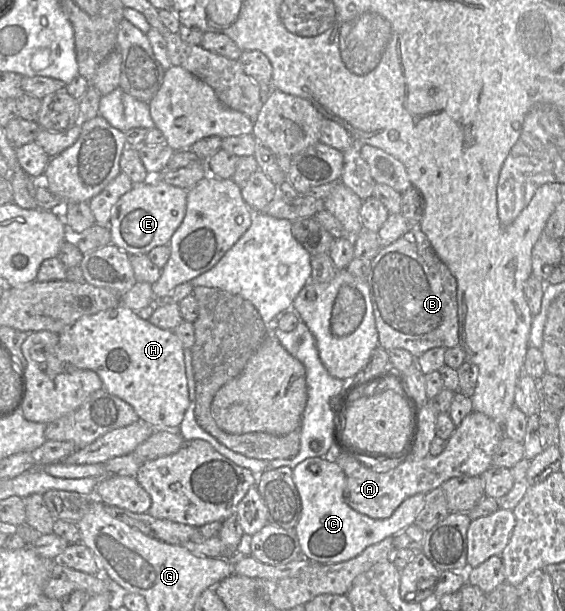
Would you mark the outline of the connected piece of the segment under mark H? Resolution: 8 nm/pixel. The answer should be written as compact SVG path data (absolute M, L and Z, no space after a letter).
M119 305L114 308L100 311L96 314L79 318L59 332L58 337L59 341L56 346L56 350L58 349L58 358L60 360L66 360L69 364L79 369L94 371L100 377L103 389L130 404L139 416L140 420L148 423L154 428L169 428L176 429L178 431L178 427L183 420L184 414L190 405L190 400L185 371L183 344L172 330L161 329L150 323L148 320L140 318L135 311L124 307L123 305Z

